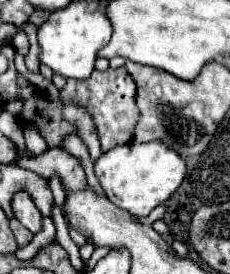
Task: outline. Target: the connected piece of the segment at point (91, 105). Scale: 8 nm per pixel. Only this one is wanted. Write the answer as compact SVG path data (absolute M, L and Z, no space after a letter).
M109 67L107 71L93 71L91 77L83 81L69 79L67 85L61 89L61 97L83 105L93 115L103 151L109 151L111 147L121 145L123 141L129 143L133 135L133 125L137 121L137 107L135 107L135 83L131 75L125 71L125 67L119 69Z

